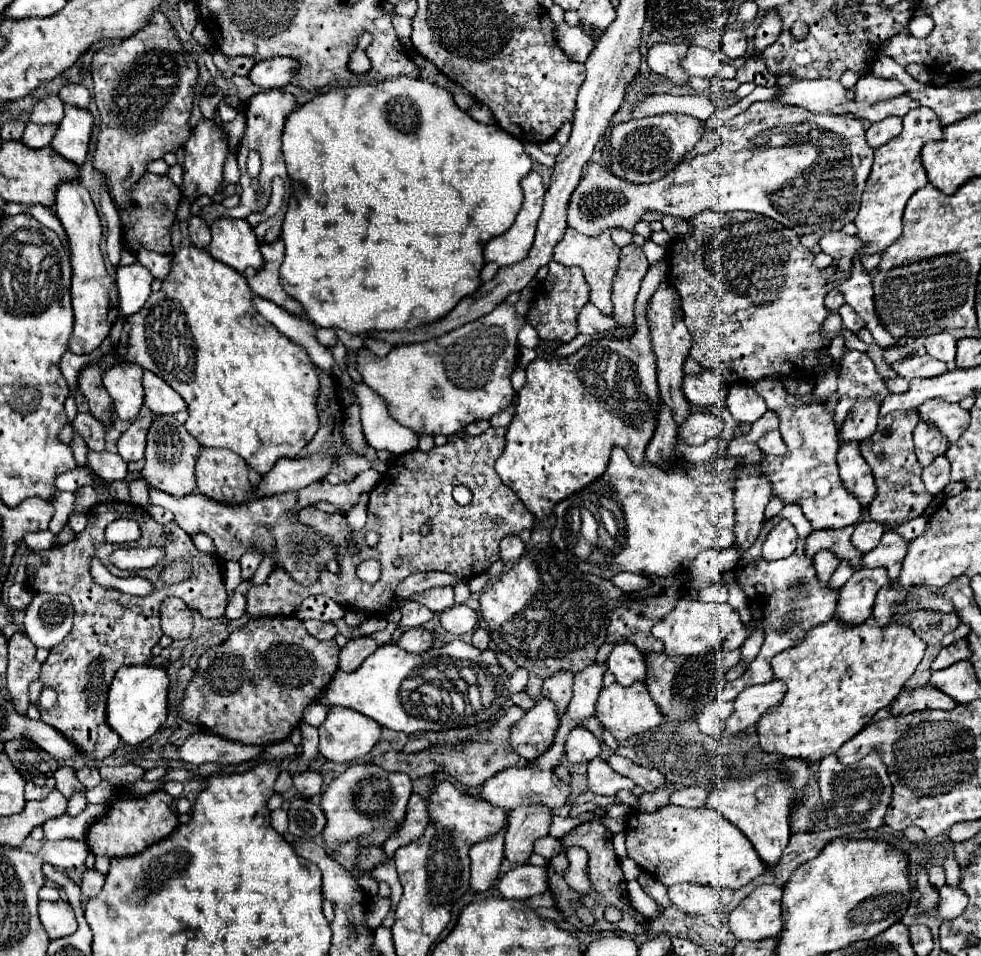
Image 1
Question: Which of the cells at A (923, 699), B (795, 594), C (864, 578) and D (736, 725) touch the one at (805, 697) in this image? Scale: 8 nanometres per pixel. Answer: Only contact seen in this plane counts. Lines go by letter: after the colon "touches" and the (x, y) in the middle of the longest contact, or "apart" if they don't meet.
A: touches (896, 696)
B: touches (795, 644)
C: touches (848, 623)
D: touches (779, 702)

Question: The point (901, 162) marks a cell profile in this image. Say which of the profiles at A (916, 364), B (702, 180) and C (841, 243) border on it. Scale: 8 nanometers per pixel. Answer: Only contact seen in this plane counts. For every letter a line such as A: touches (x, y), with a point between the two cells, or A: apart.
A: apart
B: touches (864, 186)
C: touches (862, 242)

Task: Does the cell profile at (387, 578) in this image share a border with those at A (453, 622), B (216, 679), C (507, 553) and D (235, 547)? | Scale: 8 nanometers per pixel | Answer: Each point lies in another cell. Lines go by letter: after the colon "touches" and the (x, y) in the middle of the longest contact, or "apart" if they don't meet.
A: apart
B: touches (270, 615)
C: touches (501, 540)
D: touches (311, 528)

